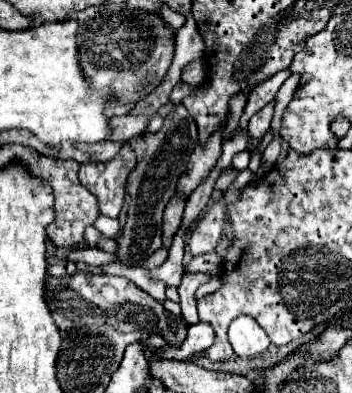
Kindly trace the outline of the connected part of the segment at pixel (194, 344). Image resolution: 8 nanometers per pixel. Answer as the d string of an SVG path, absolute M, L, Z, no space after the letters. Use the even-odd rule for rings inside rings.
M199 321L199 323L189 327L187 339L183 341L181 347L177 347L177 349L167 347L167 349L157 351L157 353L159 353L159 359L189 359L193 353L207 351L213 345L213 339L215 339L213 327L209 323Z

